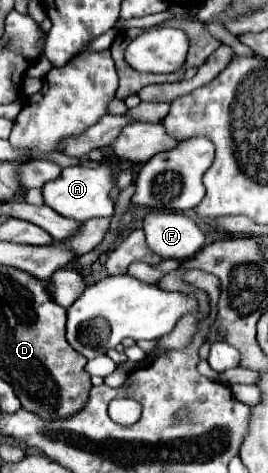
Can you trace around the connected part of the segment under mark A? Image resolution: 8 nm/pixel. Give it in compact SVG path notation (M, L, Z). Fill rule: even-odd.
M102 161L100 167L66 167L58 179L44 185L44 201L48 207L60 215L76 221L88 221L92 217L112 217L114 203L110 197L112 187L116 185L116 165Z

